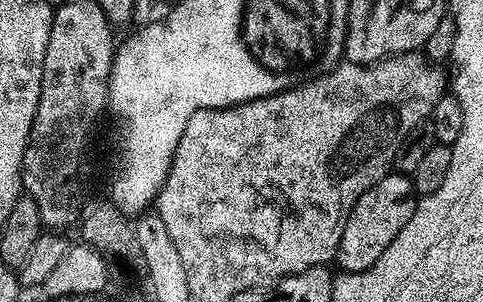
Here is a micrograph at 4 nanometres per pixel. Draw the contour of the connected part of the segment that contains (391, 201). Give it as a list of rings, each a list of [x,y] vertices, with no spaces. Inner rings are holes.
[[[389,174],[377,182],[361,198],[357,198],[357,206],[349,214],[345,222],[345,230],[341,234],[341,242],[337,253],[337,264],[343,272],[364,272],[385,254],[389,242],[401,234],[401,226],[413,218],[413,210],[417,203],[417,193],[412,177],[407,174]]]

